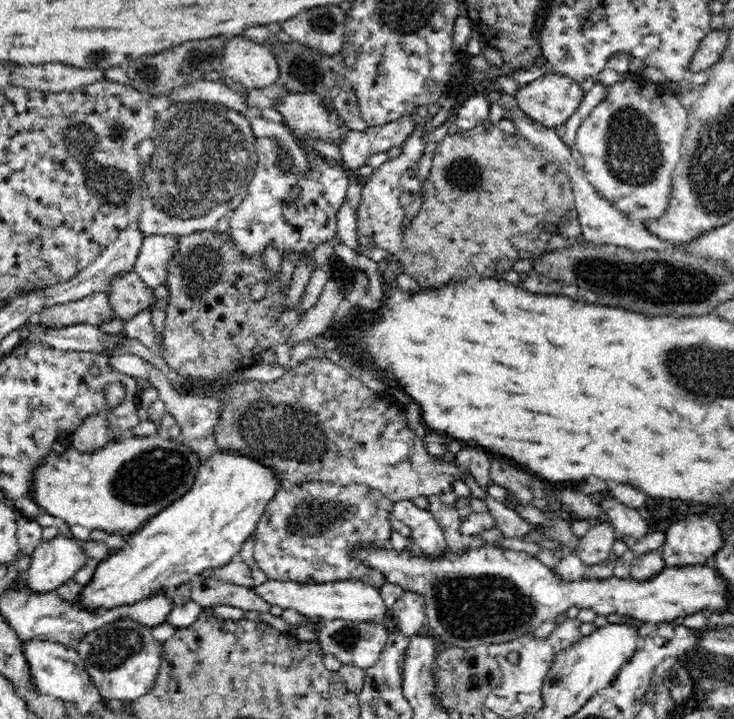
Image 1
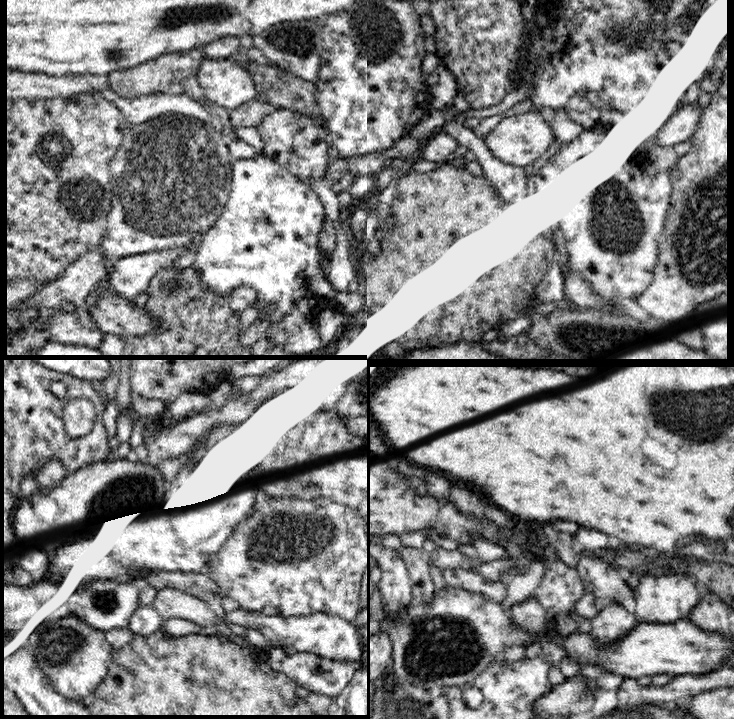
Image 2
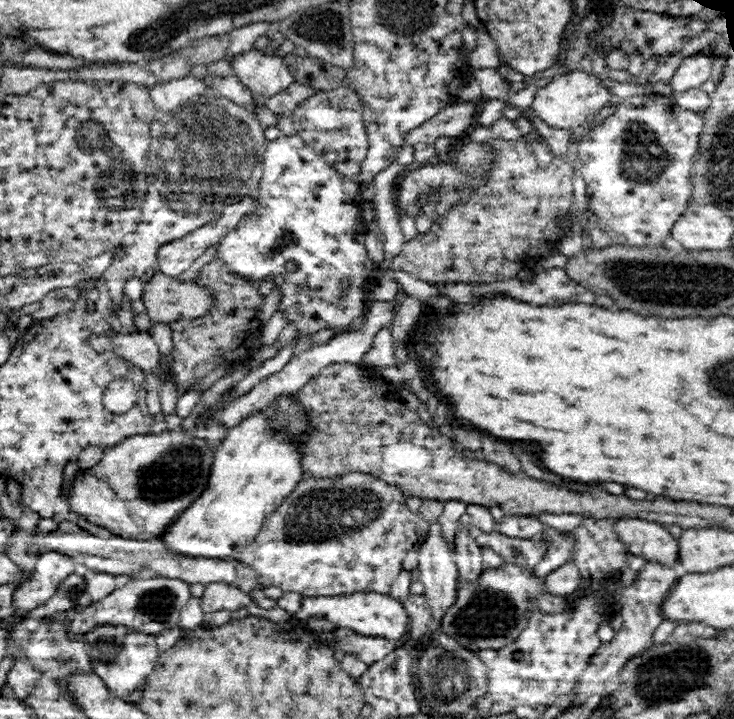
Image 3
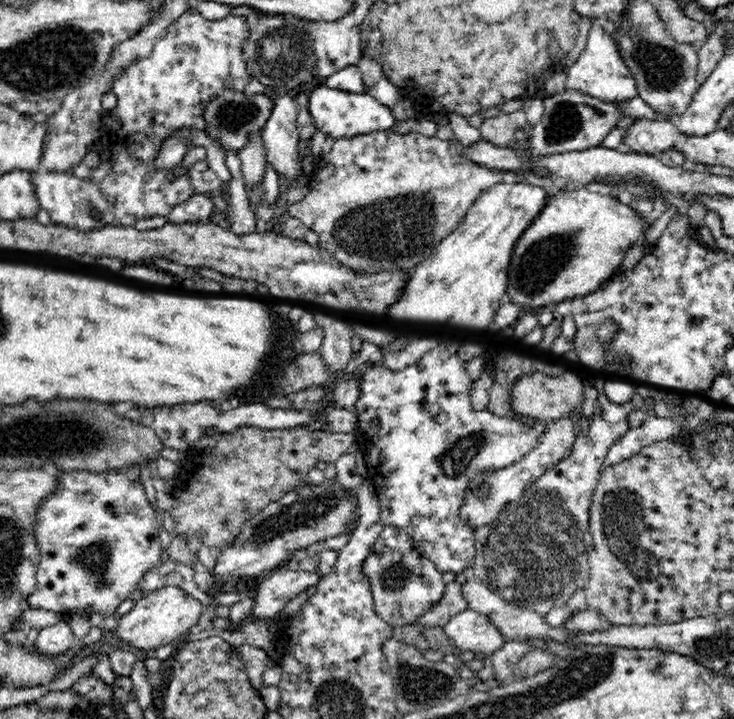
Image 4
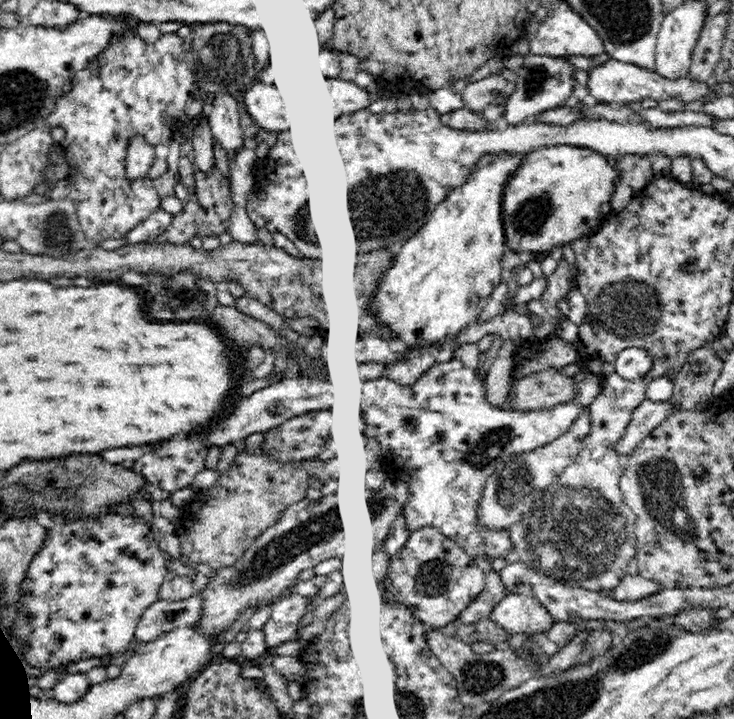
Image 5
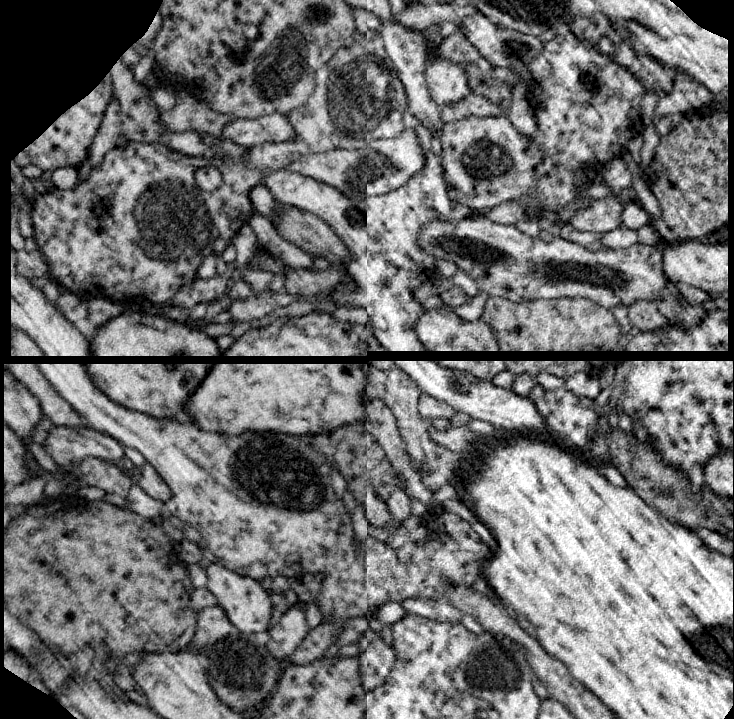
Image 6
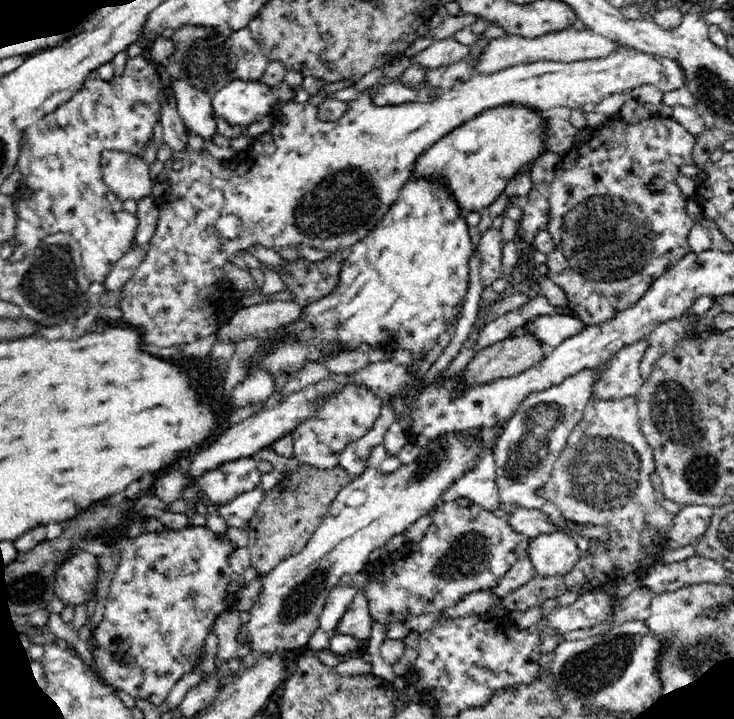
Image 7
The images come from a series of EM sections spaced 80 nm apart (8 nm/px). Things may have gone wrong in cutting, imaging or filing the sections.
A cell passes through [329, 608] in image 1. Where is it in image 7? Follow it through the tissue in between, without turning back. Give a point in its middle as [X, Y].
[238, 102]

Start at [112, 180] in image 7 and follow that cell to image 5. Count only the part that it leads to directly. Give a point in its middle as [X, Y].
[140, 154]

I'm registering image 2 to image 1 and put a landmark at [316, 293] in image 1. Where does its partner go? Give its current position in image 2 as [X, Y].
[284, 321]

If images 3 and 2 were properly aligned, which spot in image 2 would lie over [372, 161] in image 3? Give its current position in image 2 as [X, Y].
[342, 186]

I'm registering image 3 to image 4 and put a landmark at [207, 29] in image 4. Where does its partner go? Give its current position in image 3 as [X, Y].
[516, 703]

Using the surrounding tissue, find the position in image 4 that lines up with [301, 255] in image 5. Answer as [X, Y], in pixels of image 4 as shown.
[328, 264]

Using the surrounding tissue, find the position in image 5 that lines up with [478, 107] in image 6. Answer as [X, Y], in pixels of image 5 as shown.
[466, 613]

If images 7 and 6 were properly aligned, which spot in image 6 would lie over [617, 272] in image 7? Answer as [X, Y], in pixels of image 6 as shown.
[196, 196]

